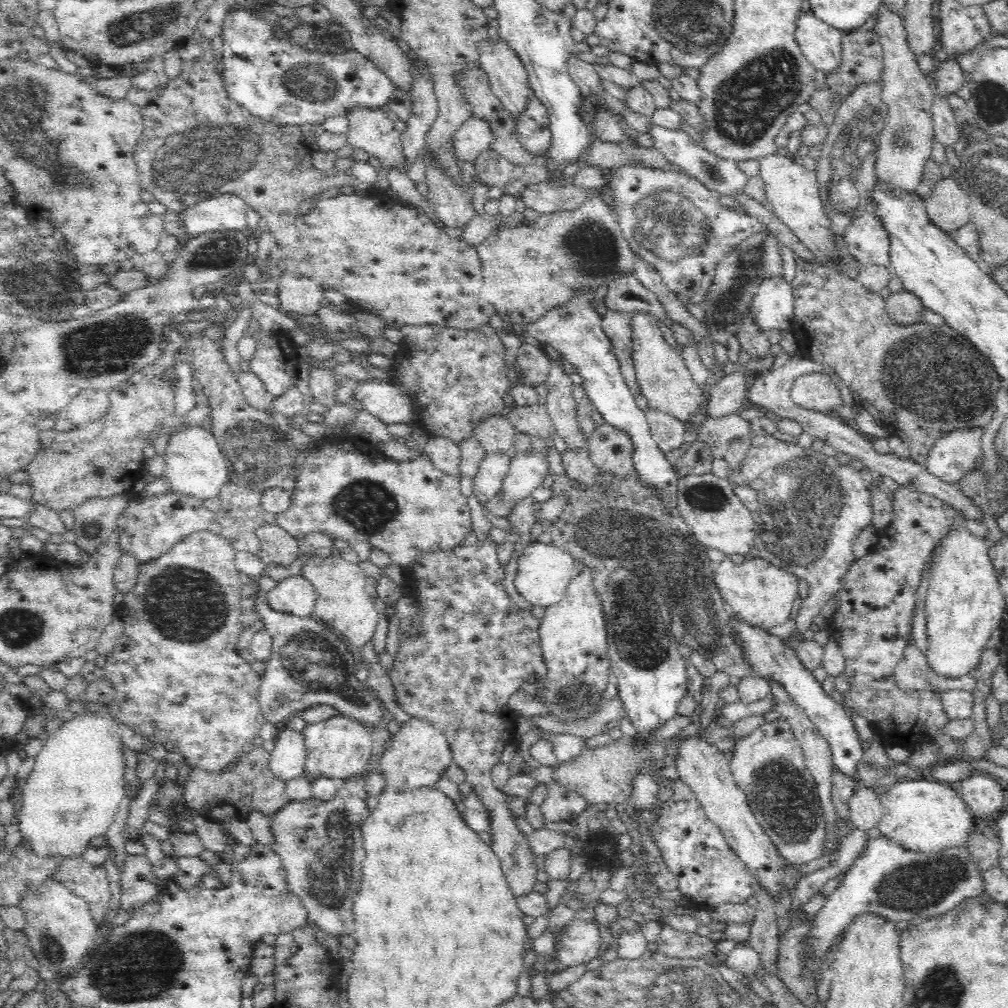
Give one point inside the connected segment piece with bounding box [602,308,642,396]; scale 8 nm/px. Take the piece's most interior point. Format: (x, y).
(616, 323)

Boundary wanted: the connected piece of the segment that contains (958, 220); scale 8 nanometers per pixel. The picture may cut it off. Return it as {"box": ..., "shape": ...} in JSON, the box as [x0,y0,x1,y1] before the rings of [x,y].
{"box":[925,176,970,233],"shape":[[[955,176],[941,177],[932,188],[931,196],[925,200],[926,210],[930,220],[947,233],[958,230],[960,226],[970,222],[969,194],[956,182]]]}

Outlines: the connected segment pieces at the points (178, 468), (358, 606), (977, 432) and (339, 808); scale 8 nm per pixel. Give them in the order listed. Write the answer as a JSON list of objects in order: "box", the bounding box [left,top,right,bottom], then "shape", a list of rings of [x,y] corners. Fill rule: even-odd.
[{"box":[164,425,230,500],"shape":[[[205,425],[203,427],[179,428],[169,439],[164,454],[164,479],[171,492],[208,500],[219,496],[222,488],[229,483],[230,466],[224,457],[221,445]]]},{"box":[301,555,379,653],"shape":[[[314,555],[302,564],[301,575],[314,585],[317,594],[312,616],[346,636],[360,653],[362,646],[373,637],[379,620],[379,612],[364,589],[366,576],[360,565],[338,556],[320,558]]]},{"box":[925,428,983,485],"shape":[[[983,428],[952,431],[942,436],[929,452],[925,468],[930,475],[955,485],[969,474],[983,454]]]},{"box":[271,776,370,937],"shape":[[[362,776],[348,777],[340,781],[339,790],[332,800],[308,799],[305,801],[290,801],[271,818],[277,844],[272,845],[283,860],[283,867],[288,872],[290,891],[297,895],[306,905],[310,925],[336,937],[352,933],[355,928],[353,903],[360,889],[362,878],[362,860],[364,846],[362,846],[362,822],[366,820],[370,809],[366,808],[365,801],[366,778]]]}]

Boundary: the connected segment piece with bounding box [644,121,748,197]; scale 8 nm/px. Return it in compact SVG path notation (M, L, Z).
M651 121L648 124L648 130L644 133L650 134L650 138L654 140L654 146L662 151L670 162L677 164L681 170L685 170L691 177L696 177L716 196L724 194L734 197L736 192L744 191L744 184L746 184L748 177L736 167L735 161L716 156L707 148L704 148L702 144L696 142L686 130L670 130Z

